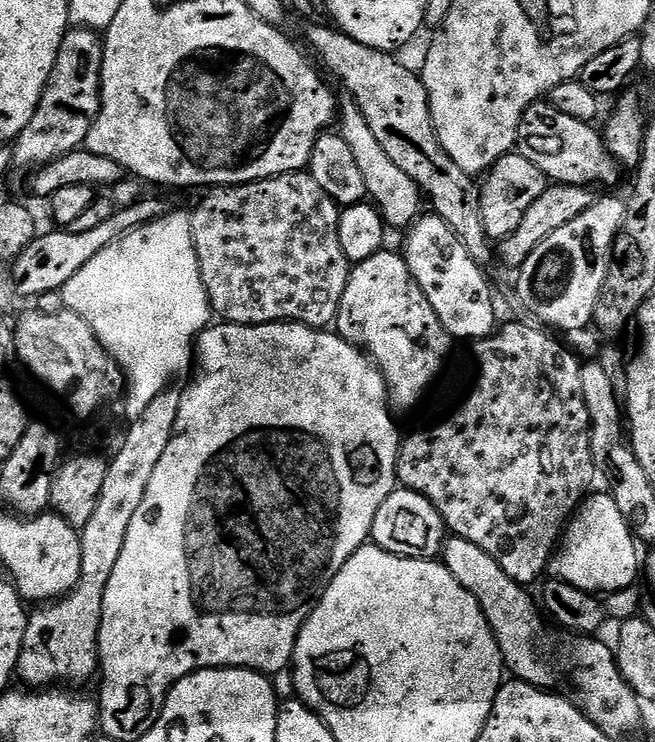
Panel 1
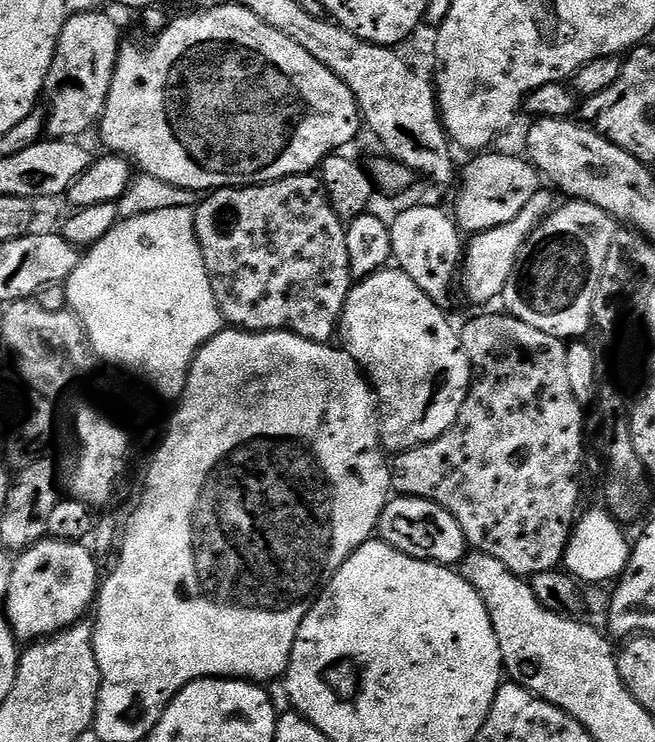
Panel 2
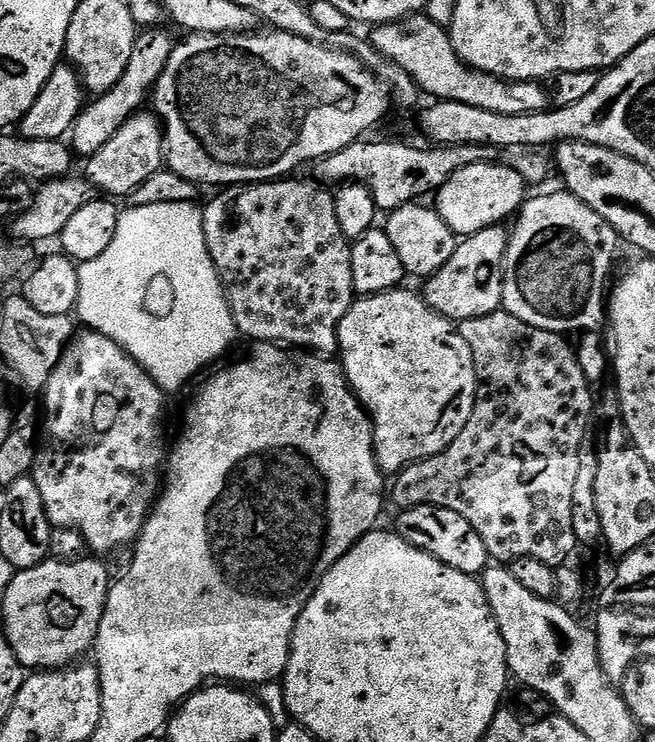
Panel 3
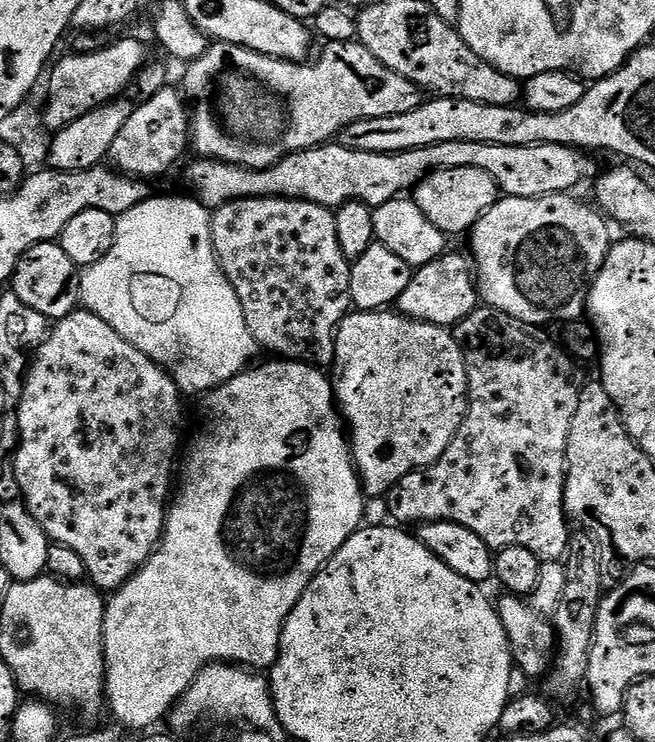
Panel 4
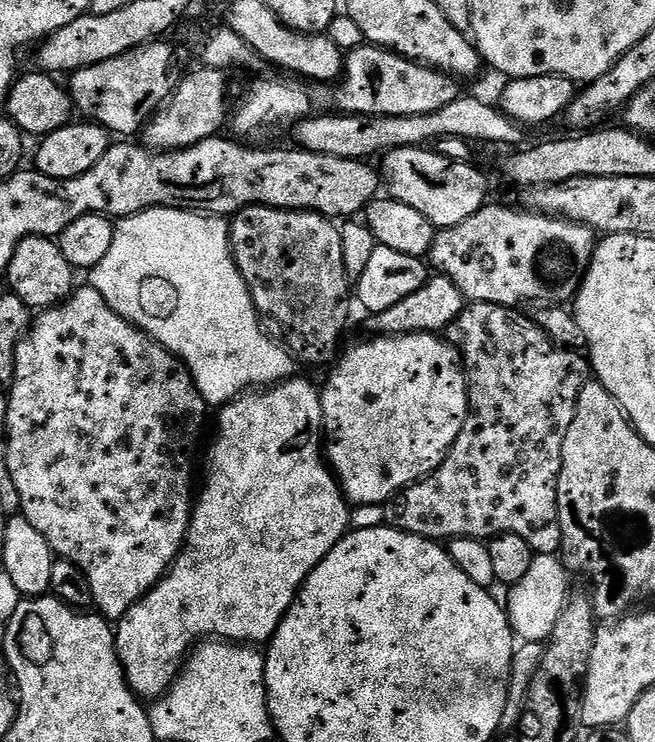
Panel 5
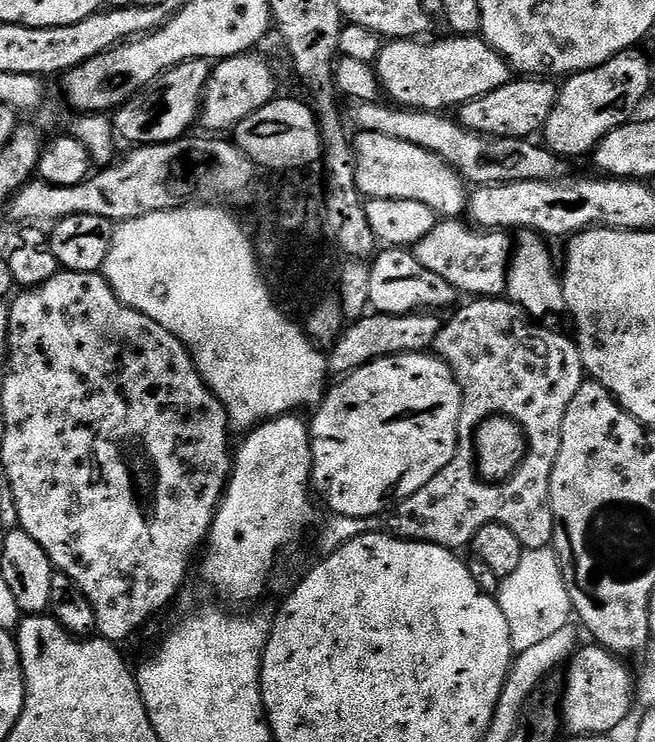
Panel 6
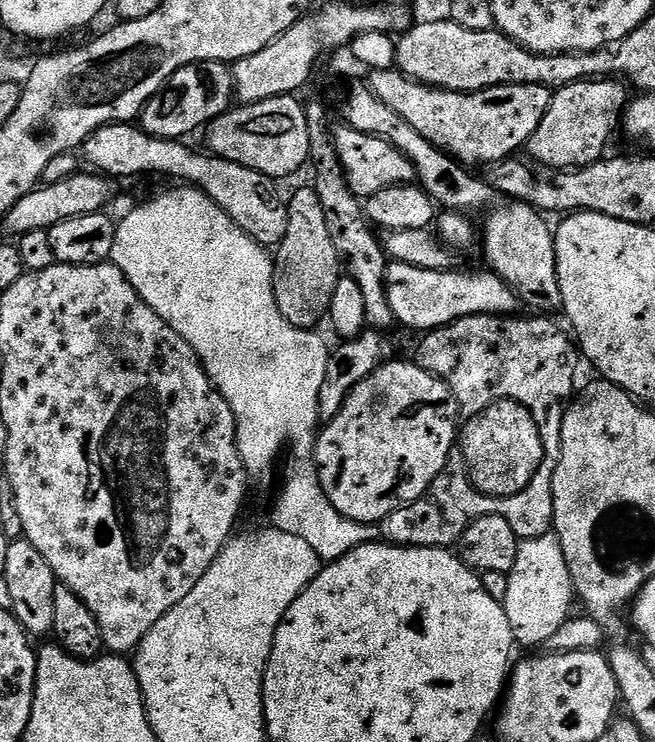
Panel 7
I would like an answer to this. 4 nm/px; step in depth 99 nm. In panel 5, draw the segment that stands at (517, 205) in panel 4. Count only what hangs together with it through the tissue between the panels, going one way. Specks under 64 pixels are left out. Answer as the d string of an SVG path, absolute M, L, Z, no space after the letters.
M489 203L480 208L466 222L458 226L439 229L428 251L431 267L441 276L448 276L464 295L465 301L478 304L501 304L504 308L536 304L535 306L568 306L576 299L584 276L592 261L598 243L597 233L583 224L546 216L531 210L519 212L516 208L503 208Z

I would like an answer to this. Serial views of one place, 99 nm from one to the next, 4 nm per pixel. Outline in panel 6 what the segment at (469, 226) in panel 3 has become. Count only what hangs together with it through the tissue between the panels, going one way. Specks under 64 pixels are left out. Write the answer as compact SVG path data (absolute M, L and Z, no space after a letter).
M357 131L352 140L358 170L358 190L368 200L406 198L430 206L440 218L460 218L465 215L470 195L469 185L460 173L436 153L422 146L385 134Z

